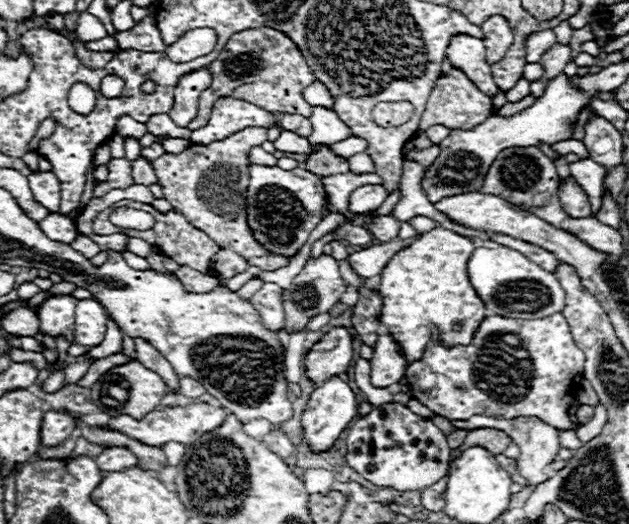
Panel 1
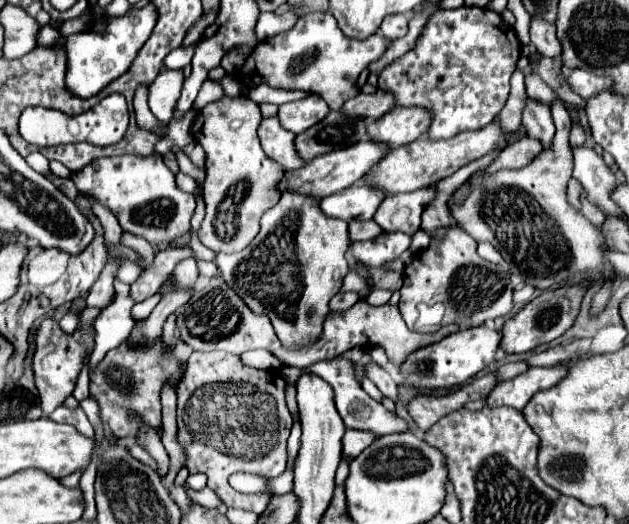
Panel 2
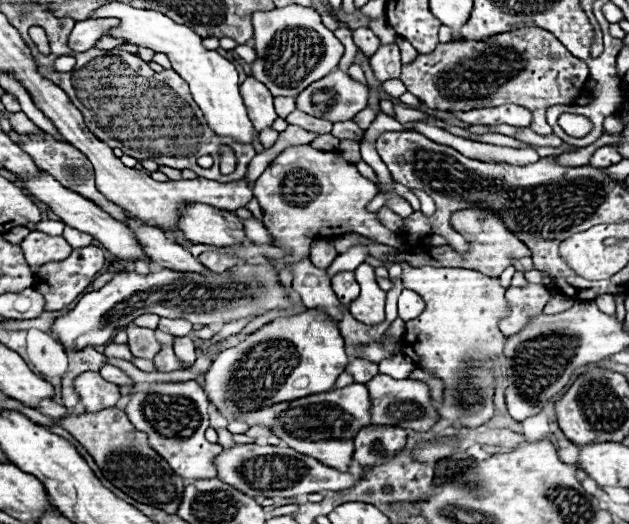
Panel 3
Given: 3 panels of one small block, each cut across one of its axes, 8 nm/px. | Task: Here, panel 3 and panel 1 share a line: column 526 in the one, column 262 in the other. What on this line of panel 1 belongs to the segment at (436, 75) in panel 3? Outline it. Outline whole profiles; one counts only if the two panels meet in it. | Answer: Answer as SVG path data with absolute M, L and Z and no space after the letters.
M250 28L230 36L220 56L208 66L212 74L212 84L200 94L200 106L196 118L188 124L190 130L204 128L210 120L212 106L218 98L230 96L250 104L256 104L264 110L282 112L282 114L299 114L310 118L312 108L302 98L302 88L310 86L310 68L302 58L296 44L282 32L274 28Z

